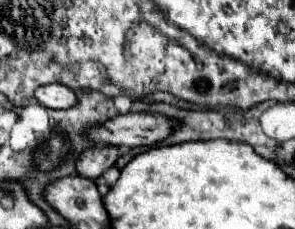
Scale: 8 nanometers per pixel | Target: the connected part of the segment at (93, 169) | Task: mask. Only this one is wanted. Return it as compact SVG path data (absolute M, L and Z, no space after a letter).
M103 146L103 148L89 148L85 152L81 152L81 156L75 162L75 170L79 176L85 178L99 178L107 168L111 168L115 164L119 156L119 150L113 146Z

